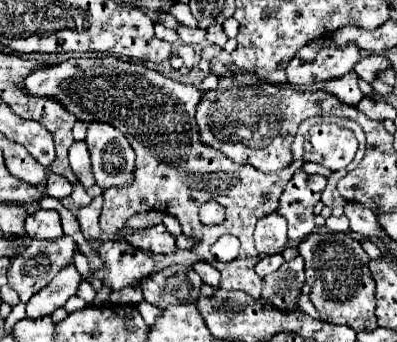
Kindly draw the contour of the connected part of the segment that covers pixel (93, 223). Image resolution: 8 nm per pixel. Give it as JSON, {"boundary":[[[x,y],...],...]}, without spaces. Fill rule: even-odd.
{"boundary":[[[103,195],[95,197],[87,207],[79,209],[77,221],[81,225],[81,231],[83,231],[85,239],[99,239],[101,237],[101,229],[99,229],[101,207],[103,207]]]}

